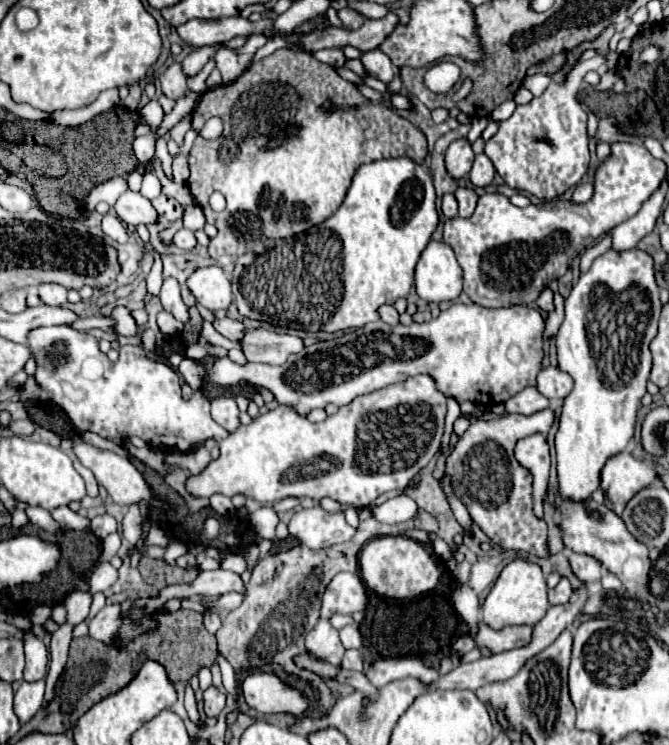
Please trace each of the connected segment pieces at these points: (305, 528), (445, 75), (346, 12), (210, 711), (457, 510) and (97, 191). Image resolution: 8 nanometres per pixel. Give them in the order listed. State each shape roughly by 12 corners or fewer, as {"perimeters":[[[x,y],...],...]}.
{"perimeters":[[[316,500],[298,509],[290,535],[310,549],[348,541],[356,529],[344,513],[328,513]],[[440,61],[426,71],[432,93],[448,93],[460,79],[458,65]],[[348,7],[338,17],[348,29],[358,29],[364,23],[362,15]],[[216,687],[204,691],[204,713],[218,717],[226,697]],[[448,479],[442,481],[450,507],[464,533],[472,535],[472,521],[466,507],[454,497]],[[106,181],[96,185],[86,211],[94,211],[100,201],[114,205],[124,193],[126,181]]]}

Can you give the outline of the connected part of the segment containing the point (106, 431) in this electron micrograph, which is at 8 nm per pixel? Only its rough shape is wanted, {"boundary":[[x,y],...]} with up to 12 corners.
{"boundary":[[70,325],[30,329],[36,383],[104,439],[190,451],[228,431],[140,345],[112,363]]}

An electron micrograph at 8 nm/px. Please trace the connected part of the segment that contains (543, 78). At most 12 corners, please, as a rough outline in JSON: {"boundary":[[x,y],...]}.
{"boundary":[[526,76],[523,86],[534,96],[548,87],[551,76]]}

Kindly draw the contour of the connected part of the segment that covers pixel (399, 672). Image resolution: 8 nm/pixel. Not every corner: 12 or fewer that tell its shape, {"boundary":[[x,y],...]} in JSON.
{"boundary":[[382,659],[368,667],[374,687],[414,677],[424,685],[438,671],[420,659]]}

